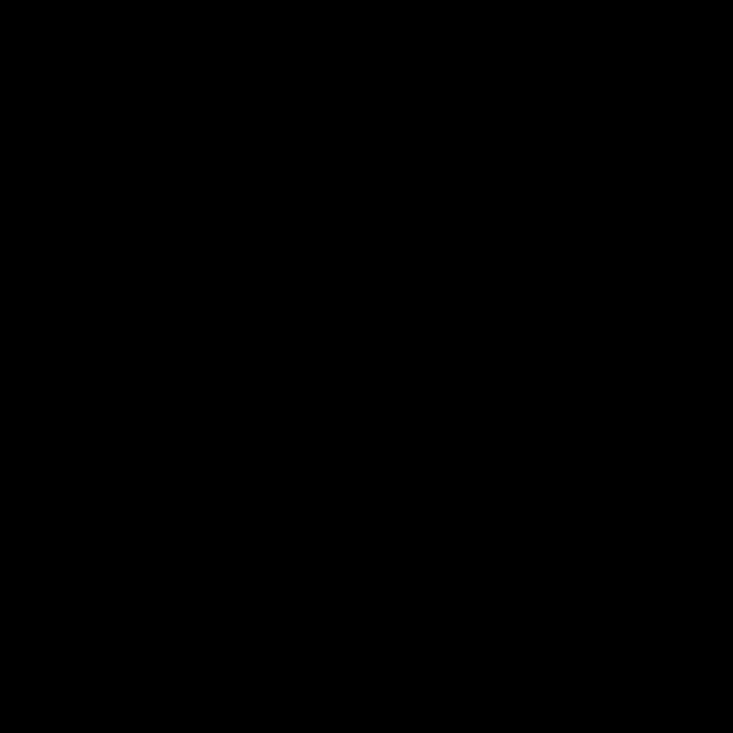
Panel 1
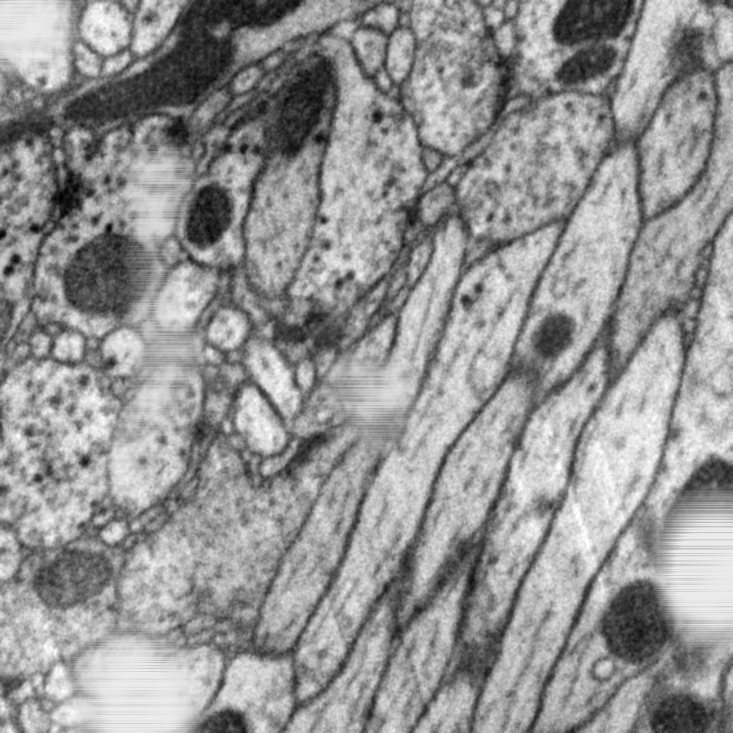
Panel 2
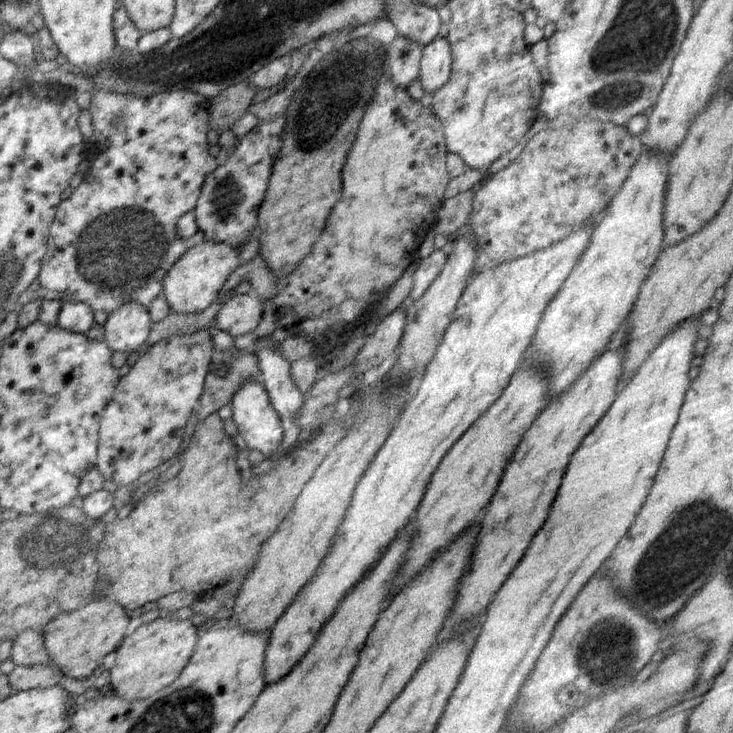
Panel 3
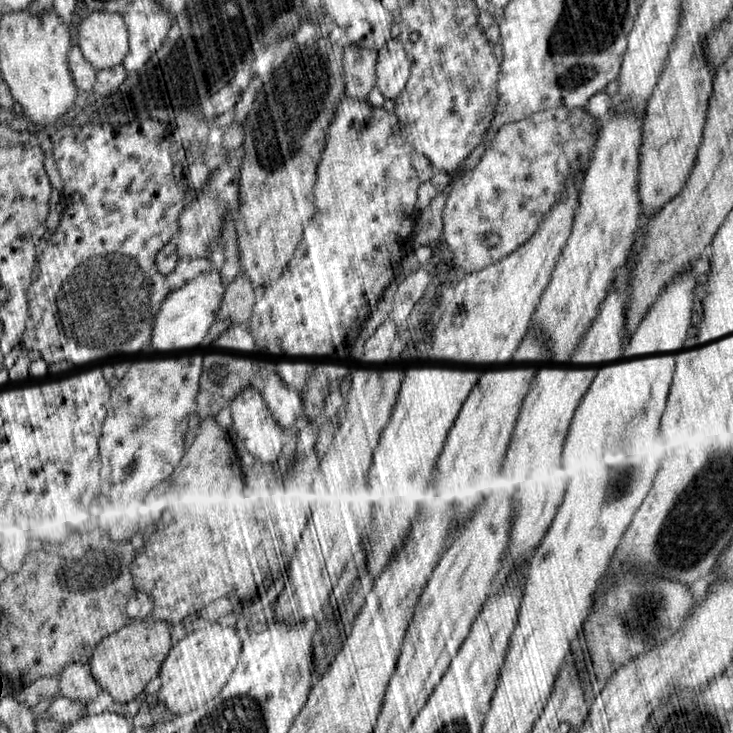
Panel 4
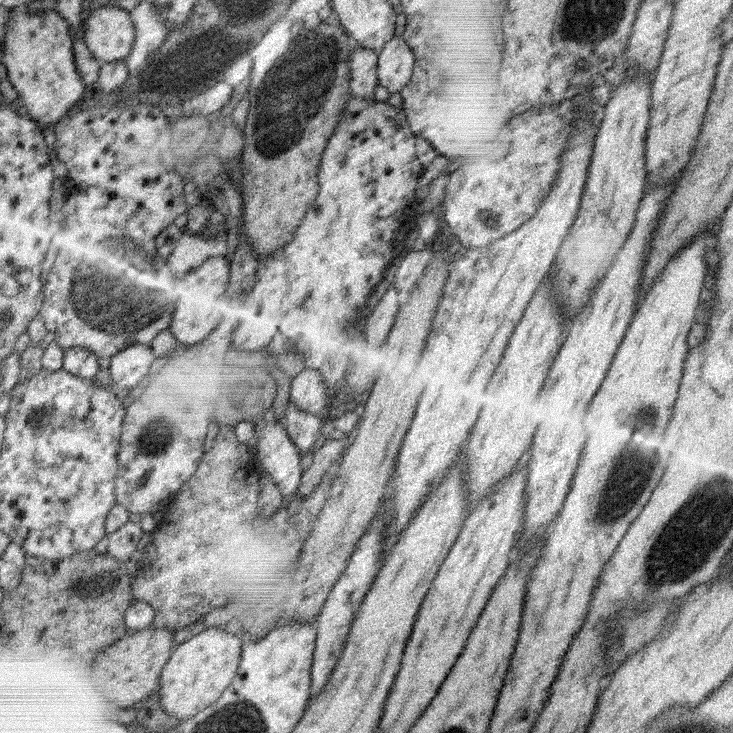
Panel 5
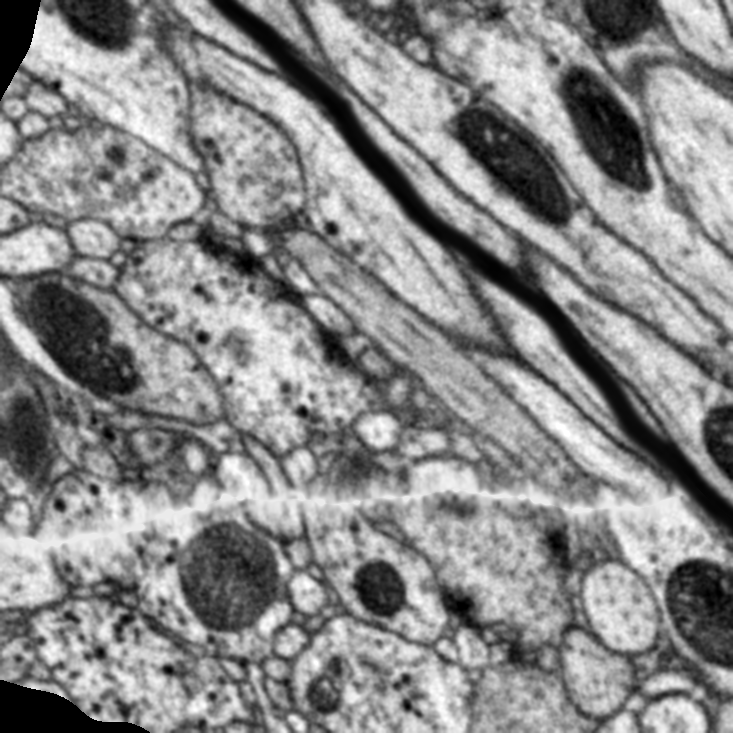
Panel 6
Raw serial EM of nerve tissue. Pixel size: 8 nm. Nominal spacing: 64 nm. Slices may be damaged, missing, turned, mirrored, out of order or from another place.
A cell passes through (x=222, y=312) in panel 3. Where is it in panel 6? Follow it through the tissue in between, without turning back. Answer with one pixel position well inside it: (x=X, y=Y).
(x=302, y=466)

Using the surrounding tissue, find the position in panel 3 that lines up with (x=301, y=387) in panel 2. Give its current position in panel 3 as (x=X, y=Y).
(x=299, y=379)

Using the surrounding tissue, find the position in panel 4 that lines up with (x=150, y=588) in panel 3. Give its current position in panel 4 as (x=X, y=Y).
(x=186, y=602)

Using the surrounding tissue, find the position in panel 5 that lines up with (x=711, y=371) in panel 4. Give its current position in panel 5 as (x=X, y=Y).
(x=715, y=379)

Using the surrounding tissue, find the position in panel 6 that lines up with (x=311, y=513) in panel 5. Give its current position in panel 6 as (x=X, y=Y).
(x=494, y=457)

